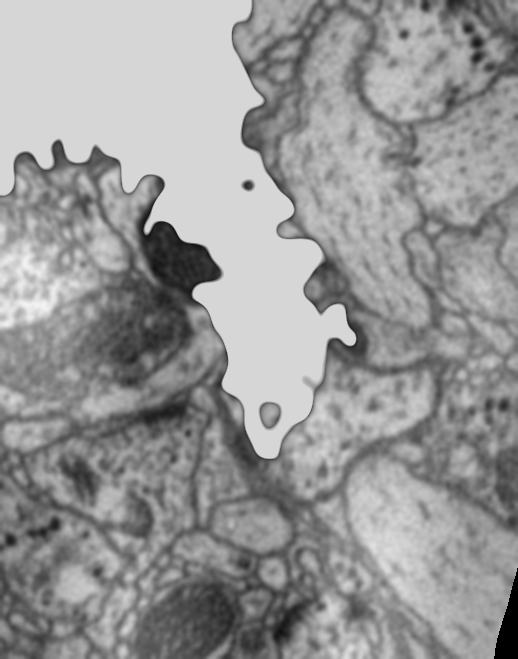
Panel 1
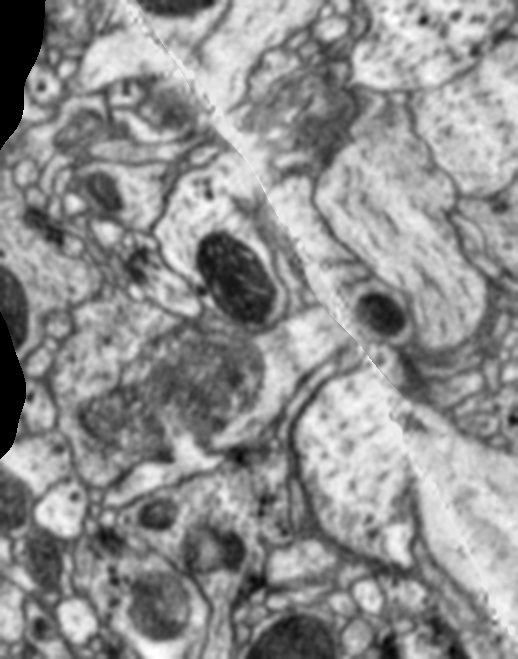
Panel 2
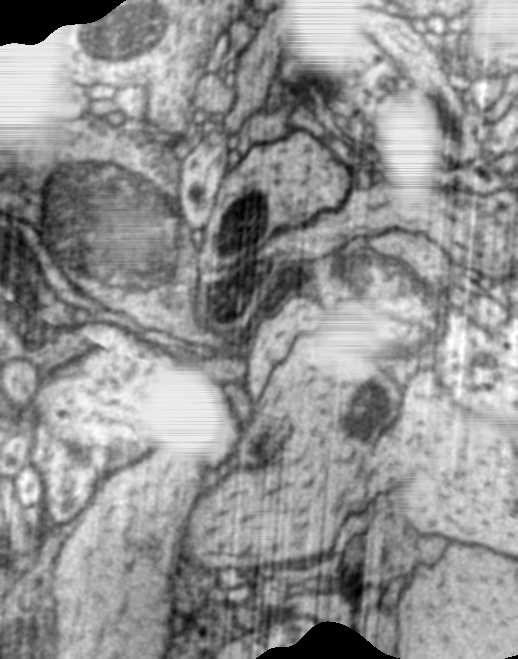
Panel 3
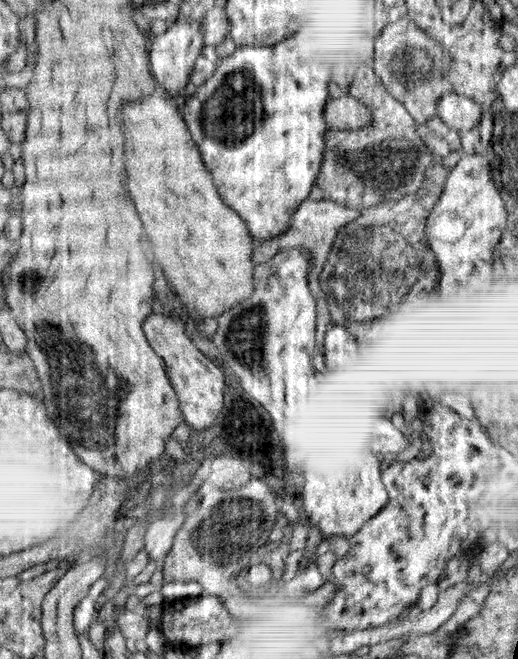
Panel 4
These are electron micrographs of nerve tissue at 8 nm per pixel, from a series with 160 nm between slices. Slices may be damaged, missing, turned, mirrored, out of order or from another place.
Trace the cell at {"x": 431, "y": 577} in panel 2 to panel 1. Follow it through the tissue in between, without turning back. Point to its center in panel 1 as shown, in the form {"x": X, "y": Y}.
{"x": 330, "y": 510}

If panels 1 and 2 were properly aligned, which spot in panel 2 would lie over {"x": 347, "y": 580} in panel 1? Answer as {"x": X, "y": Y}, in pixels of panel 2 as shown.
{"x": 446, "y": 604}

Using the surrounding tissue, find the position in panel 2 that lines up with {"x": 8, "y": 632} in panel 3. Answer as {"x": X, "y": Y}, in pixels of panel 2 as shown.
{"x": 501, "y": 655}

